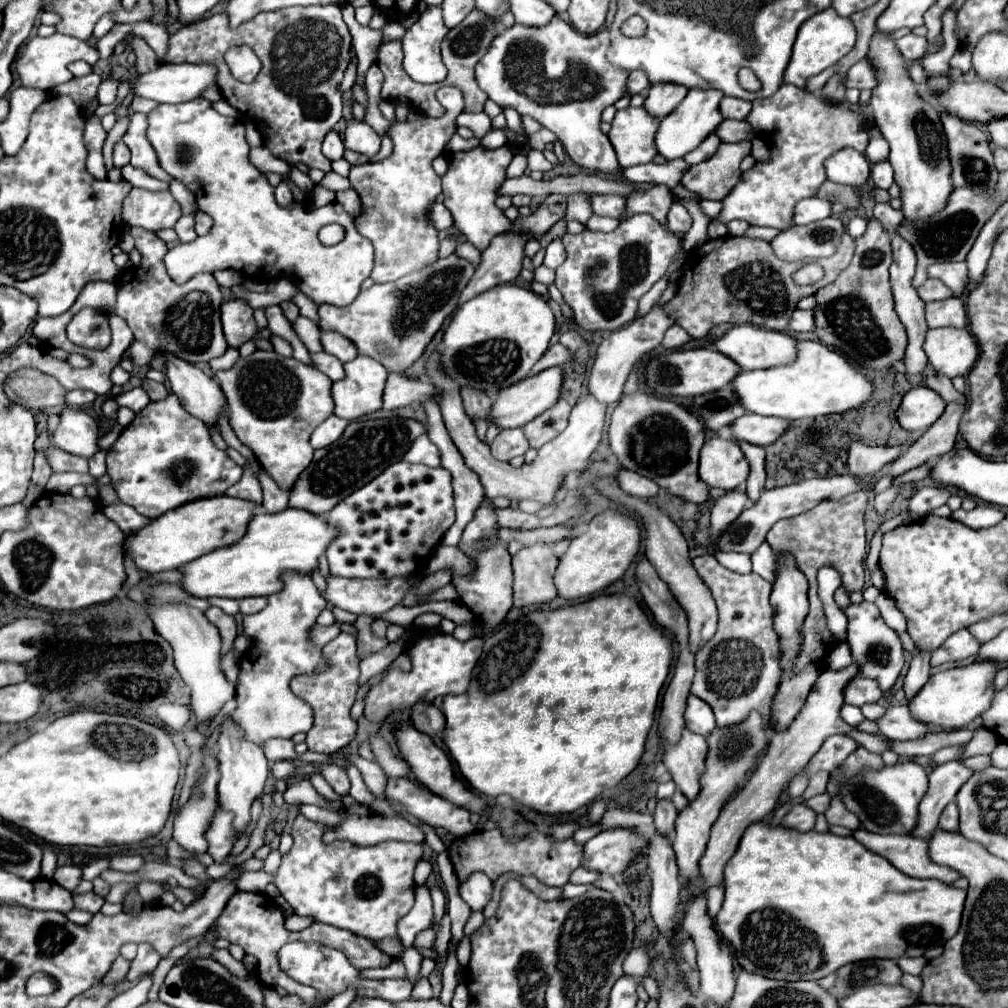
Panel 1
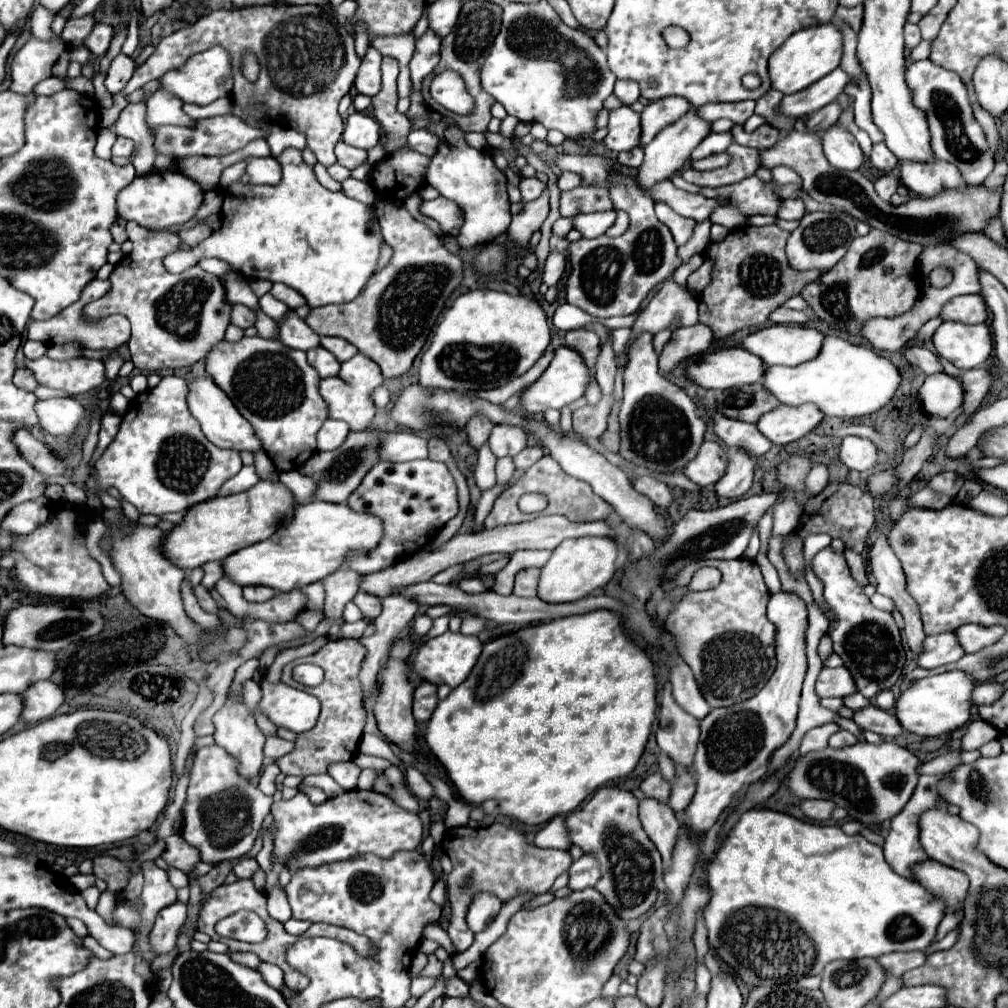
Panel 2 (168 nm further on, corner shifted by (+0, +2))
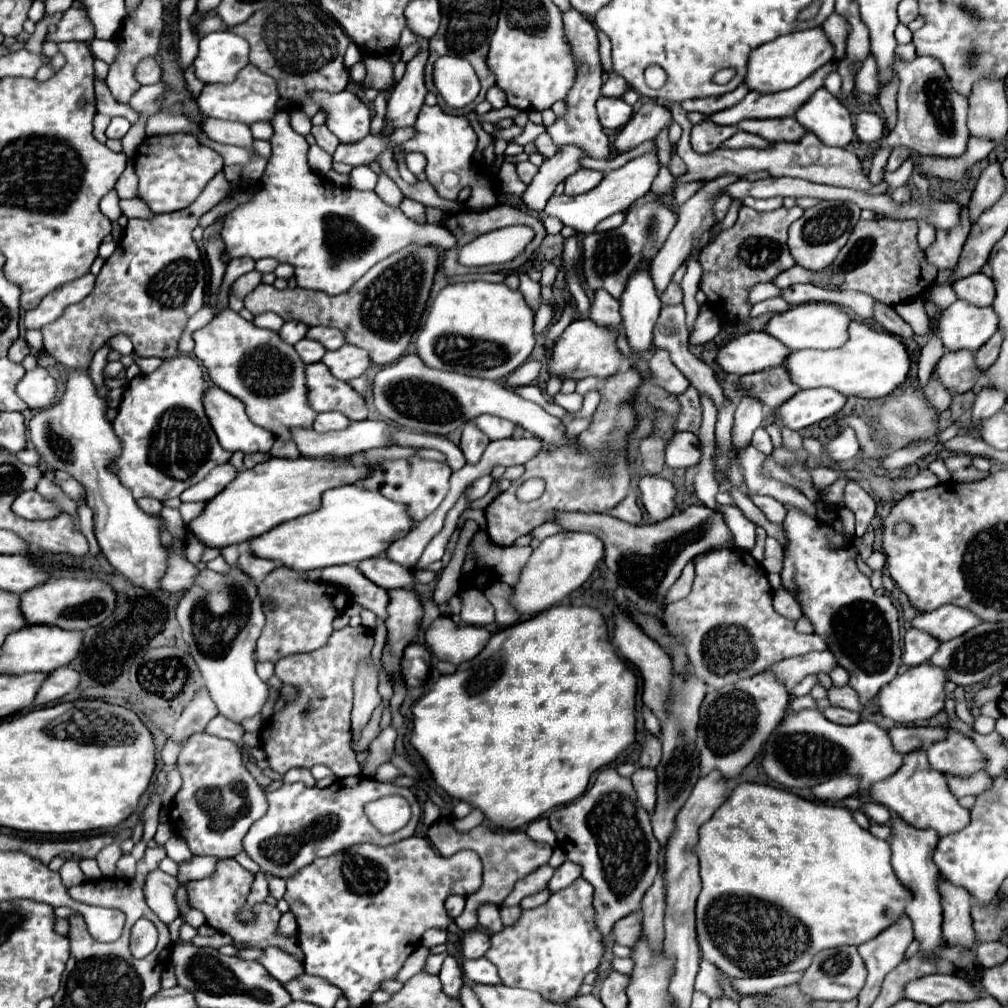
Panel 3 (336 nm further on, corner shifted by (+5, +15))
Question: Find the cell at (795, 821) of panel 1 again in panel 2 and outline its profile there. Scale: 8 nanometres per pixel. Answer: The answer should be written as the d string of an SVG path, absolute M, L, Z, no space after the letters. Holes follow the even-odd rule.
M802 800L800 802L800 810L804 812L804 816L814 822L828 820L832 808L834 808L834 802L830 800Z

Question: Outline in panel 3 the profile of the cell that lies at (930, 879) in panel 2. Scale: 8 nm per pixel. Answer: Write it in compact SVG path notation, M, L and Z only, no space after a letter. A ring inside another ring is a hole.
M939 881L943 903L943 937L951 947L971 949L975 945L975 931L971 919L971 897L955 885Z

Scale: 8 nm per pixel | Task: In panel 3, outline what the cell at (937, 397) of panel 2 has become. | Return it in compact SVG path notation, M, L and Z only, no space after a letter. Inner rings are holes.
M969 349L945 351L935 367L939 381L953 393L965 393L973 389L983 371L975 365L975 353Z

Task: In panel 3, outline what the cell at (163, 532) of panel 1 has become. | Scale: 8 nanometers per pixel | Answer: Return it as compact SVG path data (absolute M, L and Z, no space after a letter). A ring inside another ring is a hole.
M331 455L325 457L269 457L253 469L243 469L225 491L213 497L201 517L191 523L191 531L207 547L227 547L233 543L251 541L273 527L313 513L321 507L321 497L327 489L355 485L369 477L373 465L347 465Z

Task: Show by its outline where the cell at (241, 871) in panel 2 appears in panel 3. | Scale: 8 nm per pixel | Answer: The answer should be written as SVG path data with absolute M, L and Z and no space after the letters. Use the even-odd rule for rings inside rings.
M191 857L189 861L179 865L177 881L179 881L179 885L187 885L193 879L209 877L215 867L217 867L217 859L215 857Z

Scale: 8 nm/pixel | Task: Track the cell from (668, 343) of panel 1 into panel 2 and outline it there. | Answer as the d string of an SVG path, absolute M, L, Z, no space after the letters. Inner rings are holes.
M694 324L690 328L674 330L660 354L660 370L670 372L684 358L706 352L712 340L714 338L710 334L710 328L704 324Z

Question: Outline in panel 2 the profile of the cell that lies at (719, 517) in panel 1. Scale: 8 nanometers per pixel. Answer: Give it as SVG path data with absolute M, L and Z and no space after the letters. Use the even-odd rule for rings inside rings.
M740 450L732 456L726 476L714 486L716 496L736 500L752 488L752 478L754 478L754 460L748 454L742 454Z

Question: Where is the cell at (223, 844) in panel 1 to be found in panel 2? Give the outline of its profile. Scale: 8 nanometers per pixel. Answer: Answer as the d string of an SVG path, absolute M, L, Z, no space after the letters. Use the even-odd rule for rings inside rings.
M204 746L196 752L190 770L182 838L200 850L202 862L220 864L224 860L238 860L252 848L270 806L272 796L264 796L254 782L238 778L234 774L234 760L222 748Z

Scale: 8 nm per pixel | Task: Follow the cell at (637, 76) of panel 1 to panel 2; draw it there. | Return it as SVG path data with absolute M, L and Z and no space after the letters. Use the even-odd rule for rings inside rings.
M616 80L614 94L622 100L622 104L630 106L632 102L636 102L640 98L640 86L634 80Z

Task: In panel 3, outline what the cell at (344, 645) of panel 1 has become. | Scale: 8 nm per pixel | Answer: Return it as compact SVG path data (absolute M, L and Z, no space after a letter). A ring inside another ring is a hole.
M363 625L359 627L345 627L339 631L333 631L327 645L313 653L297 653L293 657L283 657L275 665L275 675L297 689L297 697L293 701L285 701L285 707L271 715L261 733L259 733L259 747L267 755L267 763L277 773L287 773L293 767L307 767L313 765L325 765L329 767L339 779L361 775L361 767L355 759L355 751L349 747L351 737L351 709L353 709L353 679L357 675L357 665L361 659L367 659L373 649L373 629L367 629Z

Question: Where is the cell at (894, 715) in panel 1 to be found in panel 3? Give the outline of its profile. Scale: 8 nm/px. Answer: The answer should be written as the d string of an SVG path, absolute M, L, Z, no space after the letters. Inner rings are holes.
M831 685L827 689L827 699L831 701L831 705L851 709L851 711L861 711L861 703L857 701L857 693L849 685L843 685L843 687Z

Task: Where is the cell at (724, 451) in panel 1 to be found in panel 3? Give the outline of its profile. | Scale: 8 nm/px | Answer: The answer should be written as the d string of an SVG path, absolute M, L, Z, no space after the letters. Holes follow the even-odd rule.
M673 433L665 447L665 465L673 469L687 469L697 465L699 457L701 451L693 433Z

